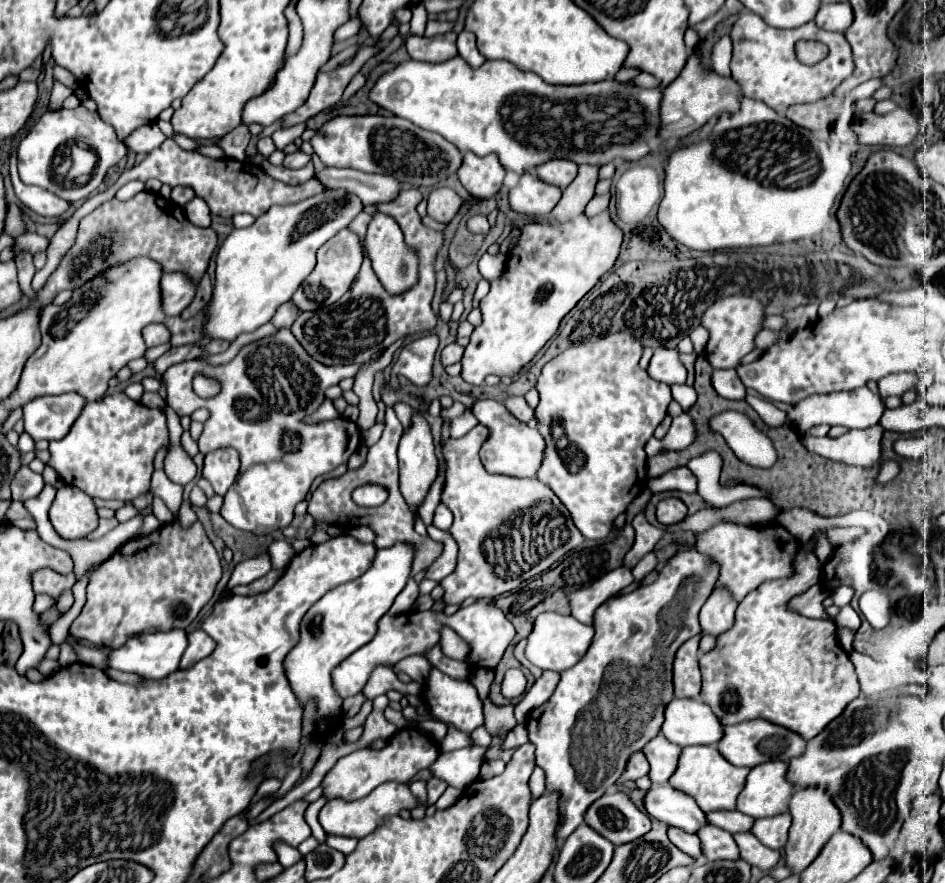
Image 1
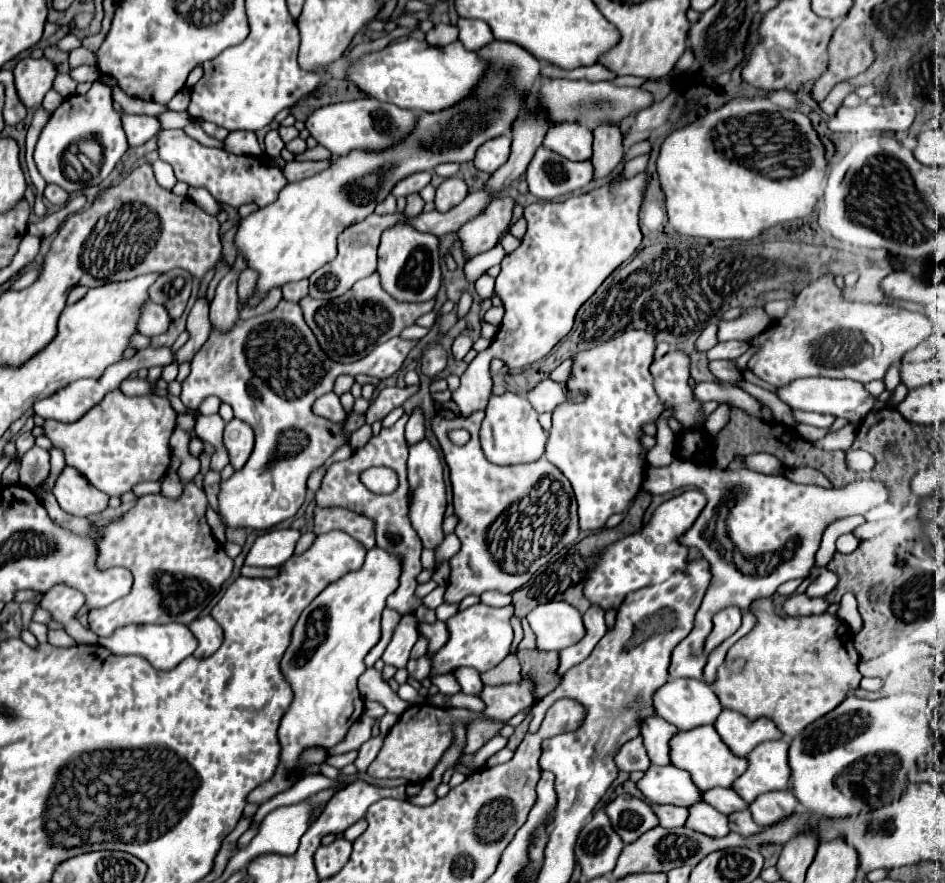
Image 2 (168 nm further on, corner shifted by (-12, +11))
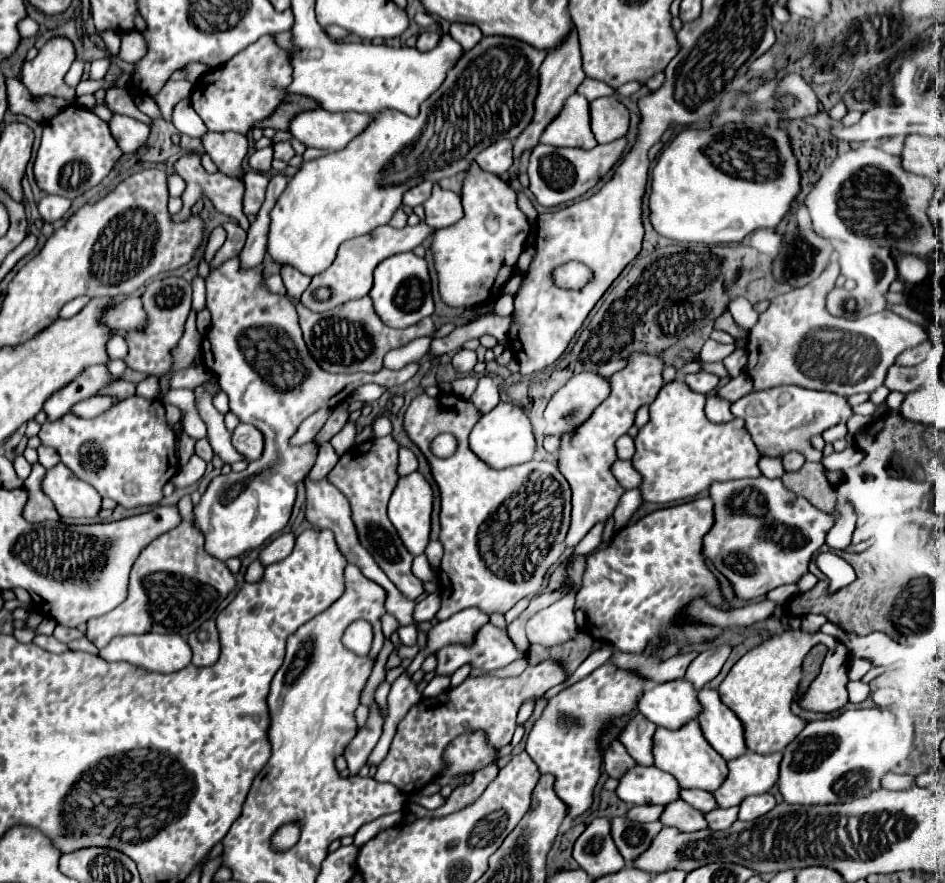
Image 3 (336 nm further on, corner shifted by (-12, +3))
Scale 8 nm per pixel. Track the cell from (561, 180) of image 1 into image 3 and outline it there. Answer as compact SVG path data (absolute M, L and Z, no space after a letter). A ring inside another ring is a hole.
M574 93L572 97L568 97L564 109L542 133L540 143L552 145L552 147L594 149L598 143L590 131L588 99L580 93Z

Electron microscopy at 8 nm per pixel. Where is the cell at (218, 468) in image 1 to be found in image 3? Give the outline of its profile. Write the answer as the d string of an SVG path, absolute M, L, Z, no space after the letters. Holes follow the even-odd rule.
M240 423L232 433L232 445L244 457L244 461L250 463L250 461L254 461L262 455L264 439L262 439L262 433L256 427Z

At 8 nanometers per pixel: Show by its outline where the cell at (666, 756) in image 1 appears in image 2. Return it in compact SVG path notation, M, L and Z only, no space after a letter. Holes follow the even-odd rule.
M656 715L642 719L640 737L652 765L668 765L668 737L672 737L672 733L676 731L676 727Z

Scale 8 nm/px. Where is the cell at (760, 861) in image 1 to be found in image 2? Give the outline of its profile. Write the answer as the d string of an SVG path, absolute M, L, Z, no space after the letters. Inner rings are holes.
M736 811L728 815L728 827L740 835L752 835L752 833L760 833L760 825L756 825L750 817L750 813L744 811Z

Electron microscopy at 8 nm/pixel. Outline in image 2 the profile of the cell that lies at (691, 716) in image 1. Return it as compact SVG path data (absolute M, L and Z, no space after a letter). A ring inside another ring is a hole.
M672 679L654 693L652 701L654 701L656 715L676 725L680 731L688 731L700 725L712 725L722 711L716 693L700 679Z

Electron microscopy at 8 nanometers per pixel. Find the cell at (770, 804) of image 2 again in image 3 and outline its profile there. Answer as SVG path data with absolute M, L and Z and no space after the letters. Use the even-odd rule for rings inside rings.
M770 793L764 795L754 795L754 797L746 797L740 805L740 813L738 819L740 821L754 821L756 817L762 817L764 813L772 811L776 807L776 799Z

